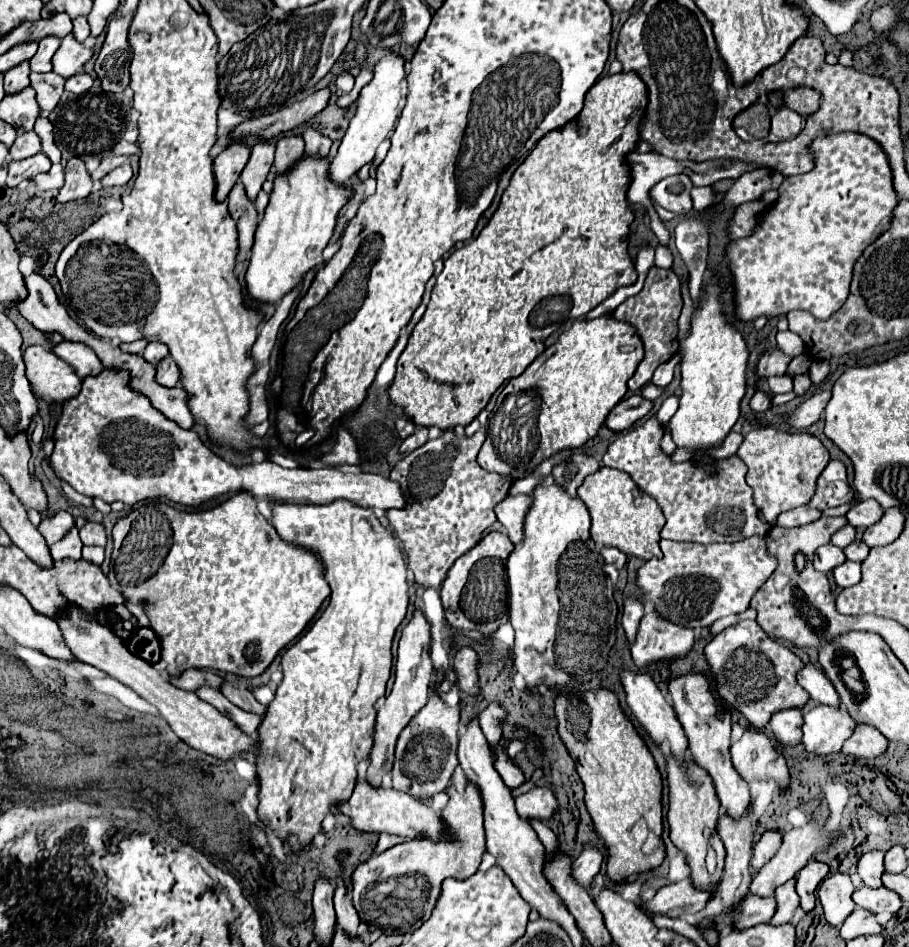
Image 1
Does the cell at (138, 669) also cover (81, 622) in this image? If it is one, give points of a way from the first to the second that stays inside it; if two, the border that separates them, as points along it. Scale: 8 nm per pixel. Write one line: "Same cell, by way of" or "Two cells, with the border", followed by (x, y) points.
Same cell, by way of (120, 657)

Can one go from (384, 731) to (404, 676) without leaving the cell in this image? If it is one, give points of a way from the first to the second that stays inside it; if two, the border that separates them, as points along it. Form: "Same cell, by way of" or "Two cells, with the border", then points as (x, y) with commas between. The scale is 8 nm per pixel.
Same cell, by way of (393, 704)

